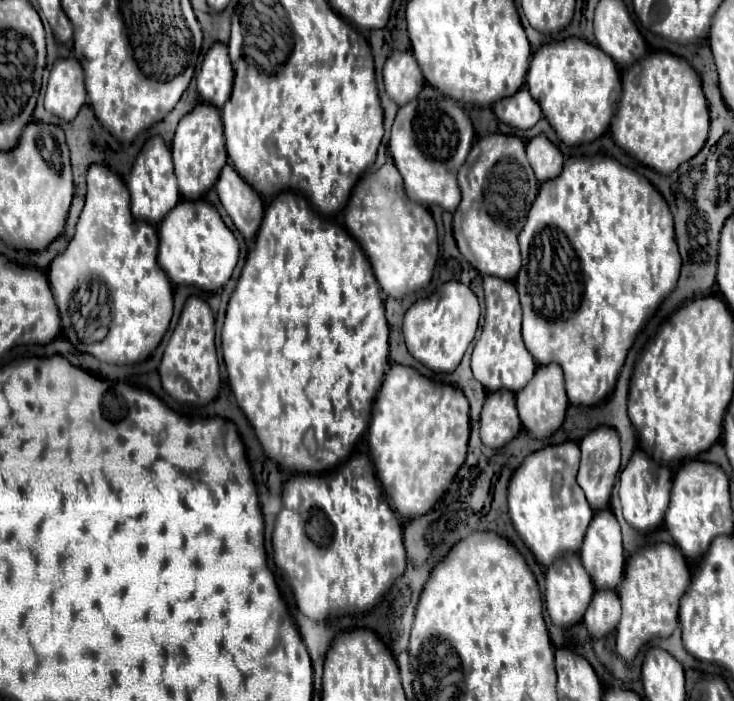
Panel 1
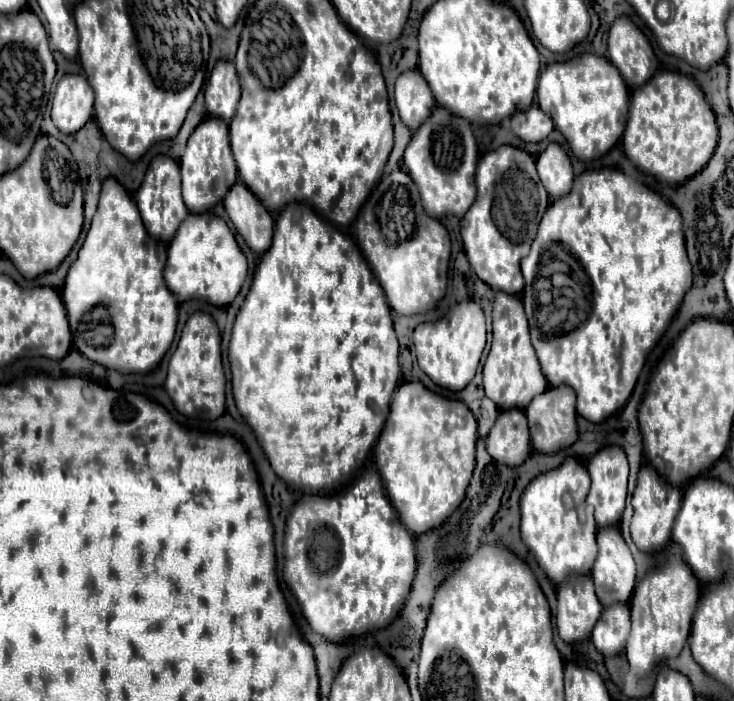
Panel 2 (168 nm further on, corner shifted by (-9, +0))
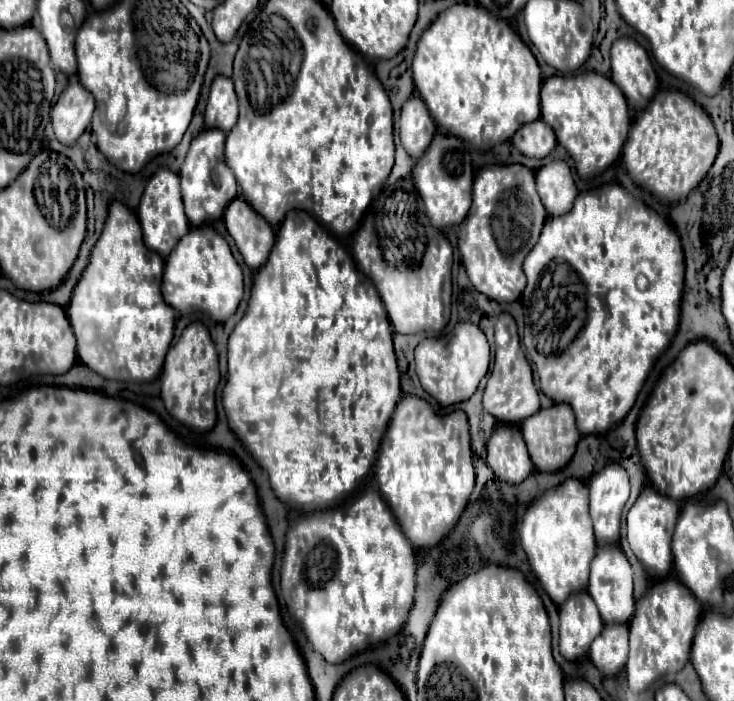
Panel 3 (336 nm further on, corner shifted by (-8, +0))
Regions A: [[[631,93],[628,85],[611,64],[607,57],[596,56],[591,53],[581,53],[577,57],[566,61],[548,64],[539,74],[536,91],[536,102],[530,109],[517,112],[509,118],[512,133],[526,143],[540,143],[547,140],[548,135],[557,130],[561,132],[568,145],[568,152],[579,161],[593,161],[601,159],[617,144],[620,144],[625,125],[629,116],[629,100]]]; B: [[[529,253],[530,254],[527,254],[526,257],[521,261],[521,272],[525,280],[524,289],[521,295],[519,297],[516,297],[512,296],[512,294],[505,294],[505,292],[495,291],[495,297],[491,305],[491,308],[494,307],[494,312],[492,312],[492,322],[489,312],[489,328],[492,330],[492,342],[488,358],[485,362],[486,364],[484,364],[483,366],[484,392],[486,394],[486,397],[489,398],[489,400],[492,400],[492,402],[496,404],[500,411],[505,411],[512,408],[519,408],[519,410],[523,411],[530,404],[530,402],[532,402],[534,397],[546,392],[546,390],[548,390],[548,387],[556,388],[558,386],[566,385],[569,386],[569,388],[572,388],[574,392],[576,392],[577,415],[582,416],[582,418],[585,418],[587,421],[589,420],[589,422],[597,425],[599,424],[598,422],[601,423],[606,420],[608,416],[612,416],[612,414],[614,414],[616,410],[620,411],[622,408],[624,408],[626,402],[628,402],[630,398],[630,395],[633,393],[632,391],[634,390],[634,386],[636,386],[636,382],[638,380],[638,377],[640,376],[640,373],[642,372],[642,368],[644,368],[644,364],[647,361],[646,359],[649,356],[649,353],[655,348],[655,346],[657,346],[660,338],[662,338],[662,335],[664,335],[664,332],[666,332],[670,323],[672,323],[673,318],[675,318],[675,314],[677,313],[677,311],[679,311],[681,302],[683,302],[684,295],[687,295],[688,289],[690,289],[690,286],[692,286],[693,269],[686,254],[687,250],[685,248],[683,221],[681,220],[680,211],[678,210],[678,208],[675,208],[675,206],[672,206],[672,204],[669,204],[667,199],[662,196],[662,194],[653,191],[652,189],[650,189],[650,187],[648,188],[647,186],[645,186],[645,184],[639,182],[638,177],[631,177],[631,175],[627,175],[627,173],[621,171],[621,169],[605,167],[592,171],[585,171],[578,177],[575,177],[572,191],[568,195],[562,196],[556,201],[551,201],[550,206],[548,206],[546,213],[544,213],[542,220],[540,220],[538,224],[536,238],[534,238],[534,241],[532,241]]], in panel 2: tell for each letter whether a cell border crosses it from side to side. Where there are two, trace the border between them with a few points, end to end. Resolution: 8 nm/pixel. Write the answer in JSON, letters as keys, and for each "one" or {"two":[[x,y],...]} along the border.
{"A":{"two":[[536,102],[551,119],[555,128]]},"B":{"two":[[520,296],[528,322],[531,344],[539,361],[541,373],[549,386]]}}

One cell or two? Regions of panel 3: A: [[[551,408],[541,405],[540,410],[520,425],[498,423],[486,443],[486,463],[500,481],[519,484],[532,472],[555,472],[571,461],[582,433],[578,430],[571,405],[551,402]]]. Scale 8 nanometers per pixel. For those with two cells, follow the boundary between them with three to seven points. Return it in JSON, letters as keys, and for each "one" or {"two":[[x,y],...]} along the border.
{"A":{"two":[[520,425],[520,432],[535,469]]}}

